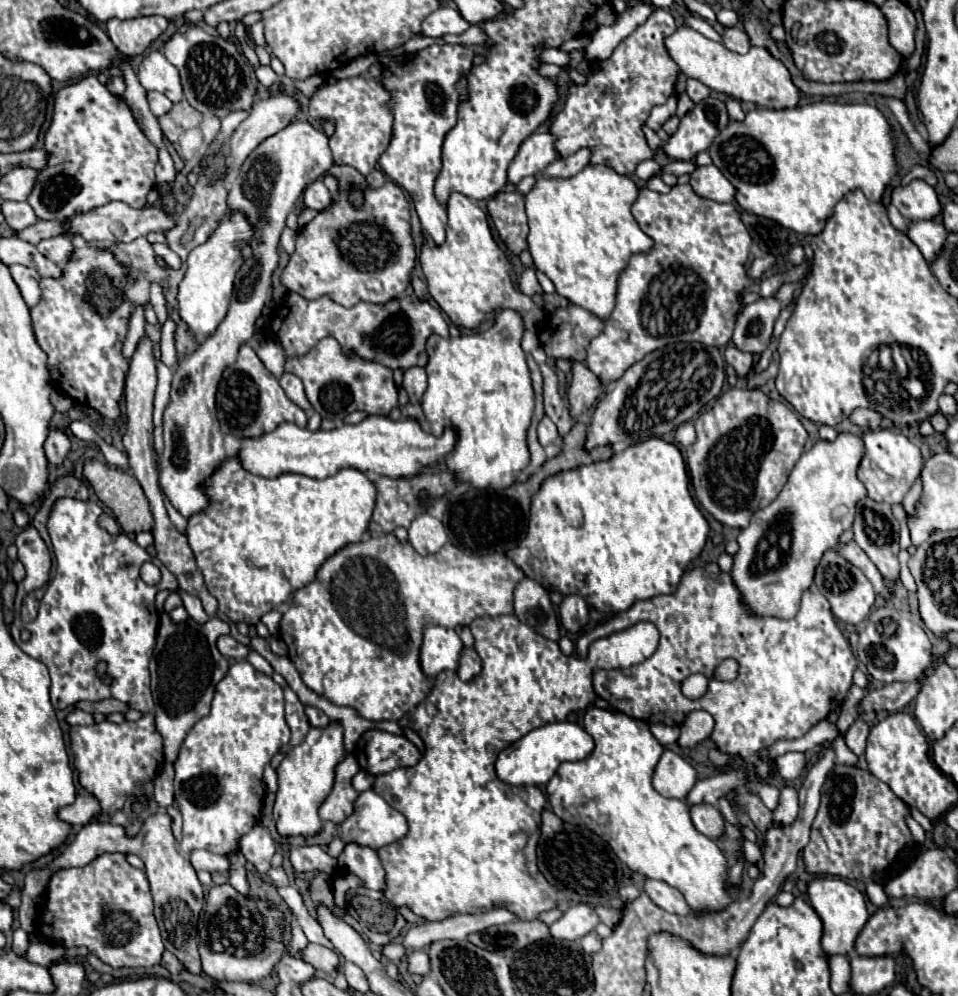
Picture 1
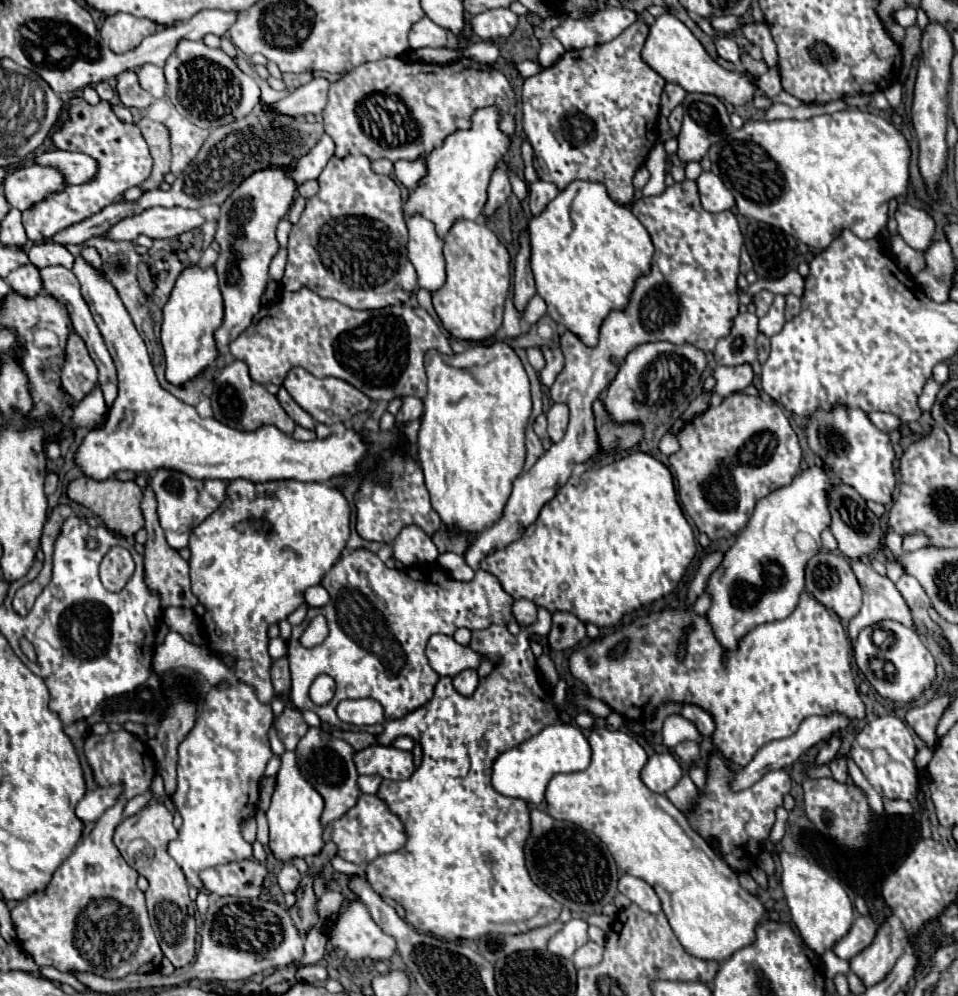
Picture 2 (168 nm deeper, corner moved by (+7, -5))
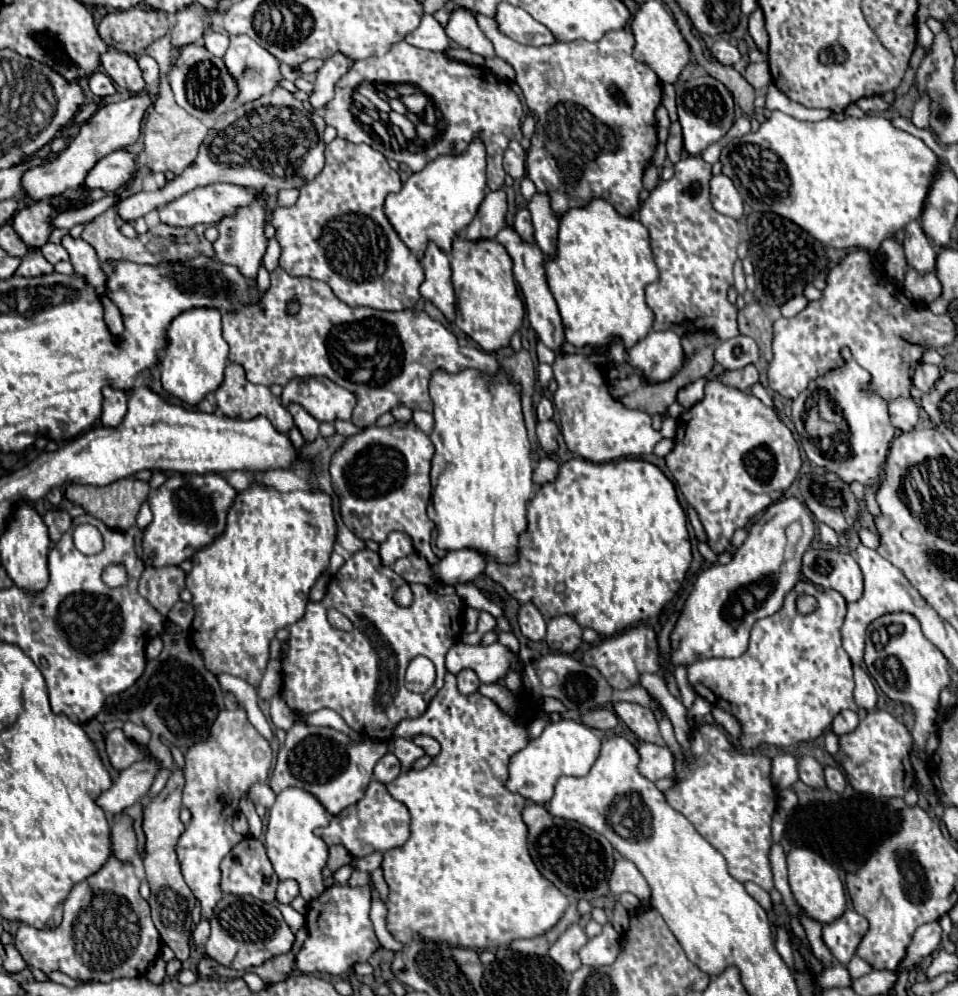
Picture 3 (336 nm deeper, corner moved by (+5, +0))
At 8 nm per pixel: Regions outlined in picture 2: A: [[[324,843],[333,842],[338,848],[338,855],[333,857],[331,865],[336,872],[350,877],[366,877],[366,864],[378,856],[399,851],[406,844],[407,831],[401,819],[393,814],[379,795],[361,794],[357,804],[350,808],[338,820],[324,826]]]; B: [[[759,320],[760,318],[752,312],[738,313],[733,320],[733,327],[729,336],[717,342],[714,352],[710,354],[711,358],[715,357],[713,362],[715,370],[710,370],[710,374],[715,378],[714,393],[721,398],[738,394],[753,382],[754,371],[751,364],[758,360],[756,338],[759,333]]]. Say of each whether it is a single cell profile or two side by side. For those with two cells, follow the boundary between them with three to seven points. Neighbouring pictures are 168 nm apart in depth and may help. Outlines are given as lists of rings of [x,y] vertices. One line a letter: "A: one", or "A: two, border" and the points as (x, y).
A: two, border (338, 856), (351, 861), (364, 868)
B: two, border (715, 365), (738, 365), (744, 363), (750, 365)

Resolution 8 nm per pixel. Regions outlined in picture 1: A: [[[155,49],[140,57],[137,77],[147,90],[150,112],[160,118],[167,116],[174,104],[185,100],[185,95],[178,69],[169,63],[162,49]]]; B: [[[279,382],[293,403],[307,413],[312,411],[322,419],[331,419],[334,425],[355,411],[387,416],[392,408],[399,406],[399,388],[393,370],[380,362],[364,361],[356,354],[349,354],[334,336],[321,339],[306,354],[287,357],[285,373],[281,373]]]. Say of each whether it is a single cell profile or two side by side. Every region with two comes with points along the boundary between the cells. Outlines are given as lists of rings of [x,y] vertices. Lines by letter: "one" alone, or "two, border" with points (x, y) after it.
A: two, border (147, 91), (152, 89), (162, 92), (174, 103)
B: two, border (285, 372), (292, 372), (300, 379), (305, 397), (312, 410)

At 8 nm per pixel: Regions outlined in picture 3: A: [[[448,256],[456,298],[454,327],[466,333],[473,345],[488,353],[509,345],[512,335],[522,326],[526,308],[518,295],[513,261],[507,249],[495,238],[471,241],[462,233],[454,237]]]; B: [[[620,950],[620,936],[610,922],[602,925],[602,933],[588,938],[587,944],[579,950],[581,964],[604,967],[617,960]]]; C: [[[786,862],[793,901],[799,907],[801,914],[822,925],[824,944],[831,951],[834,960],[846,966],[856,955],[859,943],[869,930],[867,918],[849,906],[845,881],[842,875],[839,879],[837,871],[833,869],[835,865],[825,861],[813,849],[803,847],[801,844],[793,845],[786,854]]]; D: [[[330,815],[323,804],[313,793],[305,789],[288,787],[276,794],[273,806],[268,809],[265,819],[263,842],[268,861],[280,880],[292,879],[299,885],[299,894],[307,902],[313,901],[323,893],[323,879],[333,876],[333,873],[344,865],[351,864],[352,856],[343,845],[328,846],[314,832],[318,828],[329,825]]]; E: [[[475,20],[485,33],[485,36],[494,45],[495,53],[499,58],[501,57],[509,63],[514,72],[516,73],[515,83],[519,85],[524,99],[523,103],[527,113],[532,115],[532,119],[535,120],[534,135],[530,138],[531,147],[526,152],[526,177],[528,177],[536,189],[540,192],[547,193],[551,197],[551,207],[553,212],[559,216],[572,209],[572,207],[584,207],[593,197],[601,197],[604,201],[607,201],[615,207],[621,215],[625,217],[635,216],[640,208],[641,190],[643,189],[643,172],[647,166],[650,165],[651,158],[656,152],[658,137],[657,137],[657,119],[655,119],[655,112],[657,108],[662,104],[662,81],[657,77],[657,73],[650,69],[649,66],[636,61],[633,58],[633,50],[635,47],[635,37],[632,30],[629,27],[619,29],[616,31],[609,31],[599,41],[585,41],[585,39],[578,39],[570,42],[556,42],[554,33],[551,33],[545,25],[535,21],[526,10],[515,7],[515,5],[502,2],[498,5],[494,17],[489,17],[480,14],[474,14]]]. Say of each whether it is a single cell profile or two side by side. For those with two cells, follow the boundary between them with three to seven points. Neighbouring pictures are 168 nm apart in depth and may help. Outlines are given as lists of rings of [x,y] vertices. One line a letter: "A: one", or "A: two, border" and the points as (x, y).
A: one
B: one
C: two, border (849, 906), (835, 920), (822, 926)
D: two, border (328, 846), (327, 858), (322, 870), (324, 877)
E: two, border (494, 17), (493, 20), (497, 28), (518, 42), (534, 46), (556, 42)

